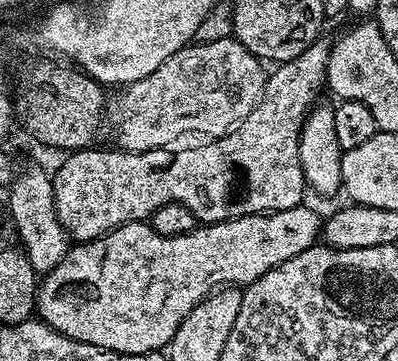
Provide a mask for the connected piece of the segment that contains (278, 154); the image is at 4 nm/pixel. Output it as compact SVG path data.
M324 41L312 43L307 49L303 49L303 53L299 53L299 57L295 57L286 63L278 63L268 72L265 88L261 94L261 99L255 105L255 109L251 109L251 113L247 113L247 117L243 122L237 124L227 135L218 135L210 138L208 141L201 141L198 147L185 147L182 151L173 152L173 149L156 147L153 151L123 151L120 149L112 149L113 151L97 151L98 149L86 149L83 151L75 151L64 156L65 159L61 163L58 171L52 172L53 192L55 193L55 213L59 217L59 221L63 225L63 229L68 233L70 240L76 241L78 244L86 243L92 239L100 239L102 235L108 231L114 231L116 227L122 227L128 223L140 223L147 221L155 213L155 209L159 209L159 205L167 205L168 203L178 203L179 205L187 205L187 209L191 209L191 213L195 213L195 217L202 224L218 223L219 221L227 221L235 217L243 217L244 215L264 215L283 209L291 209L292 207L302 206L302 199L307 188L303 175L303 169L300 167L299 161L299 141L300 131L303 129L304 121L308 117L310 111L322 97L321 90L324 92L327 87L325 74L329 65L329 49L330 44Z

